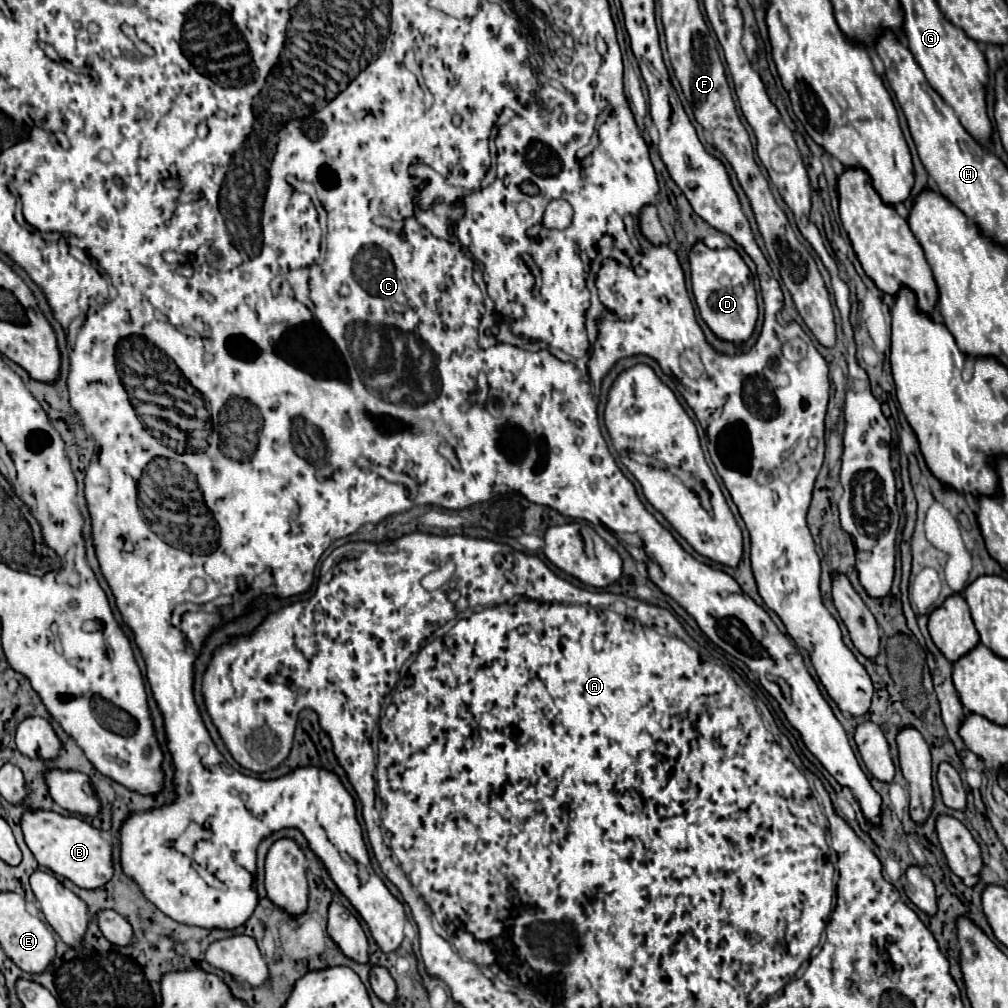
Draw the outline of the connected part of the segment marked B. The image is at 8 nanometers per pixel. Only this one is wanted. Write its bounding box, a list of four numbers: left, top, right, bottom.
[22,812,114,890]

